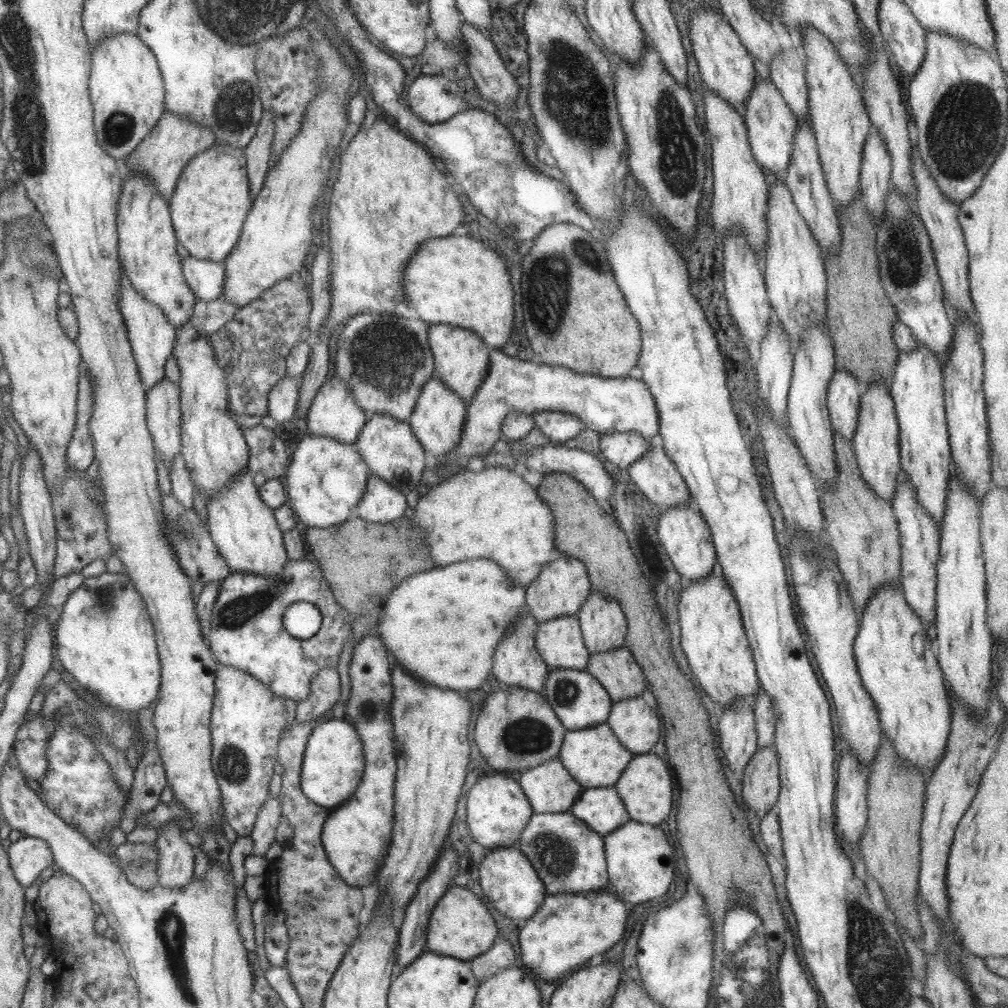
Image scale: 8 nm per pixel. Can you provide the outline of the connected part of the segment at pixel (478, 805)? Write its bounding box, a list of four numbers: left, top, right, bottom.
[466,774,533,851]

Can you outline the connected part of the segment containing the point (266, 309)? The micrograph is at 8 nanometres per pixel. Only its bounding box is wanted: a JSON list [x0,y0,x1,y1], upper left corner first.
[208,274,312,417]

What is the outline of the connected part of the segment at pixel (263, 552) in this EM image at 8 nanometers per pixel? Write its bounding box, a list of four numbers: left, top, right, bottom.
[206,467,288,577]

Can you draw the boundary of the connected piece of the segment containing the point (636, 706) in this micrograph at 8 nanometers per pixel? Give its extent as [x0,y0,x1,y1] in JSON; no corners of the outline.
[606,696,659,755]

